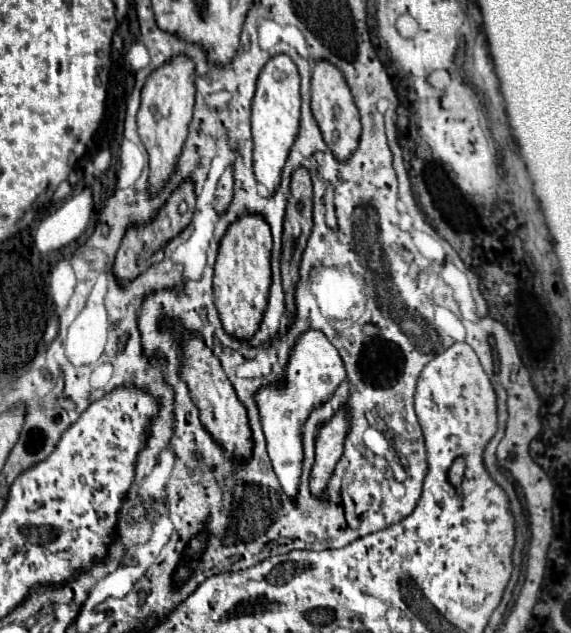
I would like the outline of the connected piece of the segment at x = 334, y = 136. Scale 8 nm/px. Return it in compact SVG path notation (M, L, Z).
M329 60L313 62L311 110L315 114L315 120L323 132L327 146L333 150L333 154L339 160L345 160L357 148L359 134L361 134L361 120L359 120L359 110L353 102L351 90L347 88L347 82L343 80L343 72L339 72L339 68L335 68L335 64L331 64Z

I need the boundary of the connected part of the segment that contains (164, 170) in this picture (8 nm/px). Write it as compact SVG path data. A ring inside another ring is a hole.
M175 56L175 60L167 60L163 68L157 68L155 72L151 72L151 76L147 76L147 82L141 92L137 126L139 136L149 152L151 192L157 192L173 172L175 160L187 138L187 128L193 116L193 104L195 104L195 64L191 64L187 56Z

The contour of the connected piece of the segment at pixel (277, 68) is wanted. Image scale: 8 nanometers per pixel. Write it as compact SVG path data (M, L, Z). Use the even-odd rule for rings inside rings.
M275 54L269 58L269 62L263 66L257 90L253 96L251 106L251 130L253 130L253 170L259 184L263 184L269 194L273 194L281 180L283 164L289 156L289 148L299 132L299 74L297 66L287 54Z

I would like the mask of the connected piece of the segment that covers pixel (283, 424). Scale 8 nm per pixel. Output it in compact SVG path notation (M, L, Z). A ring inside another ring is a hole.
M311 328L297 338L291 356L283 368L283 378L261 386L255 392L255 402L267 438L267 452L273 462L273 470L289 498L295 498L301 476L303 446L299 428L303 426L309 412L323 400L327 400L345 378L345 366L337 348L327 340L327 336L323 336L323 332Z

